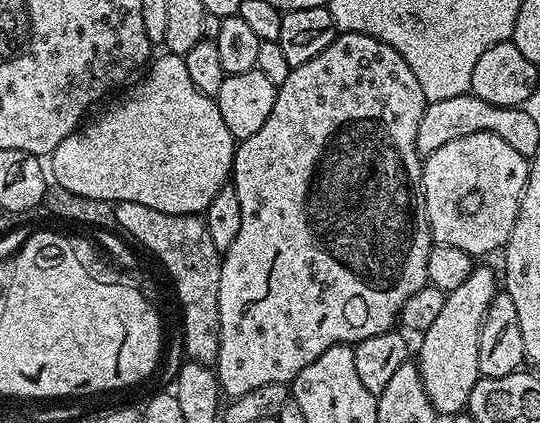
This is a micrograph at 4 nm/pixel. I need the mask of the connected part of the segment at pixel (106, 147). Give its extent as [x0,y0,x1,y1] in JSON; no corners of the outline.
[49,53,237,216]

